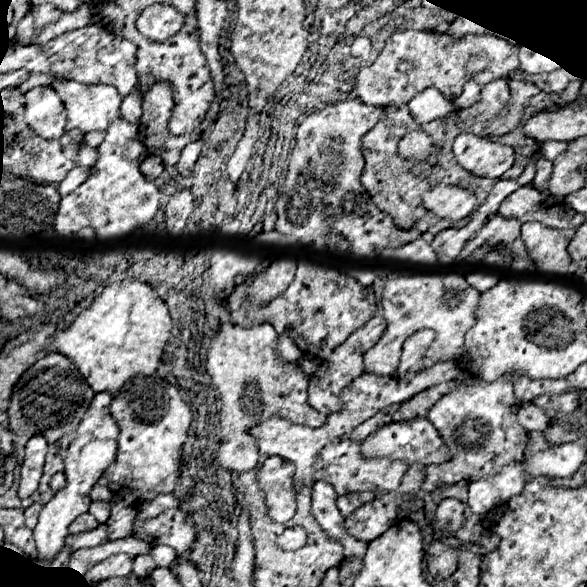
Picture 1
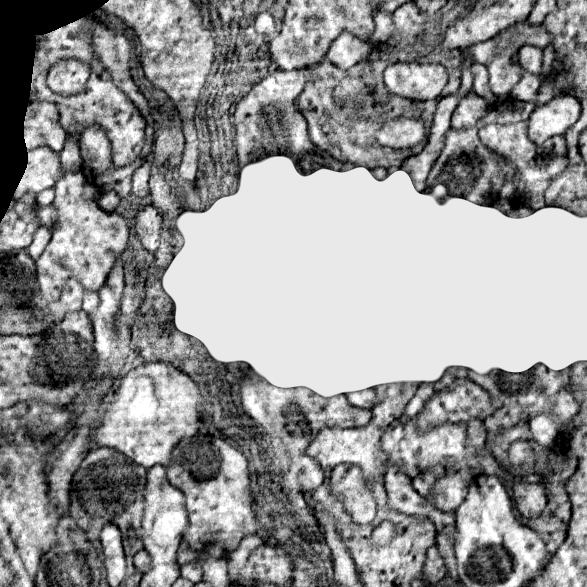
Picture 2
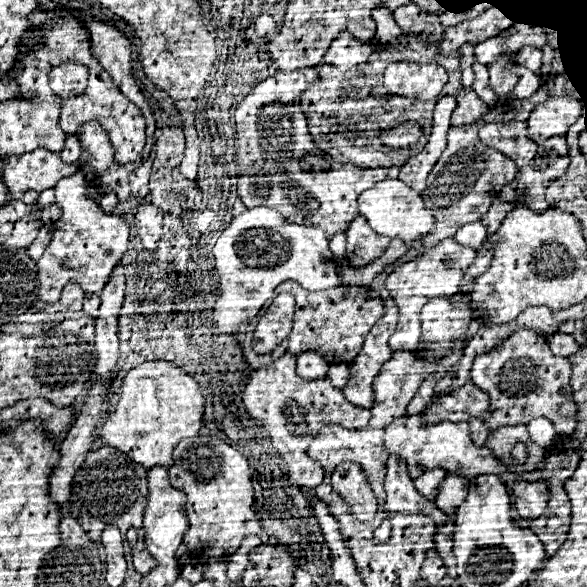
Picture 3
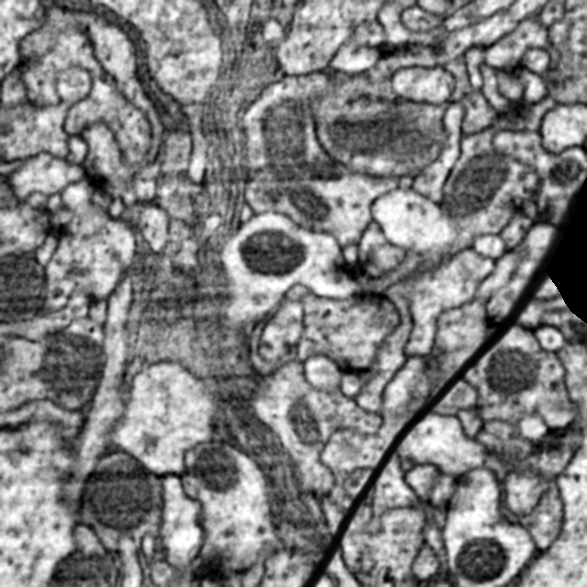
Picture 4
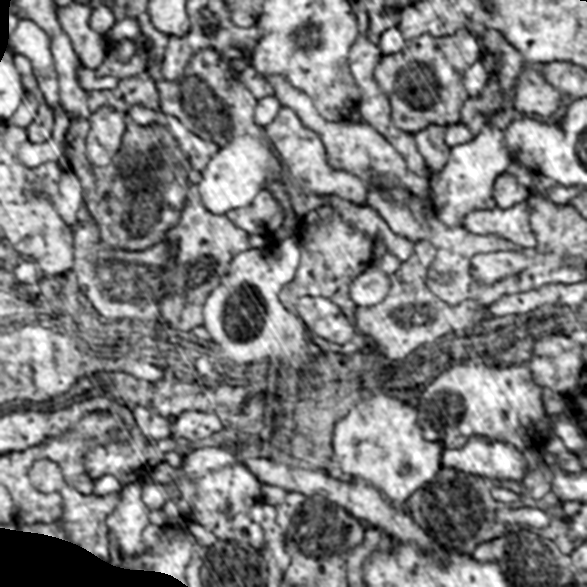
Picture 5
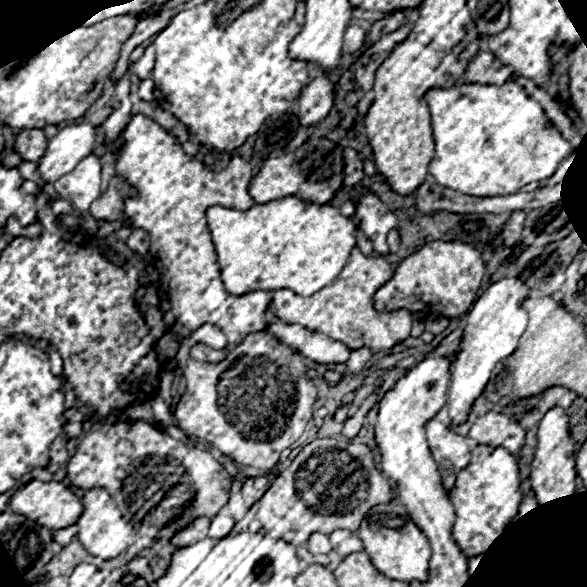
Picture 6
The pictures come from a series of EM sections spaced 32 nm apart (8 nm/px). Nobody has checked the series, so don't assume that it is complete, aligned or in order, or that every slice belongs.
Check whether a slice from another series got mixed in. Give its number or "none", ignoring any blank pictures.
6

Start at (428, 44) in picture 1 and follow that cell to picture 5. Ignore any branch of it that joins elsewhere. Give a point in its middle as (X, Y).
(23, 196)

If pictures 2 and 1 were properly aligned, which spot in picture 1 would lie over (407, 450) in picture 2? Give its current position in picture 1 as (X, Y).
(345, 467)

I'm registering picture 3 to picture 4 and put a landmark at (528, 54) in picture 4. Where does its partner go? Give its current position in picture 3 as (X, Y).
(521, 50)

